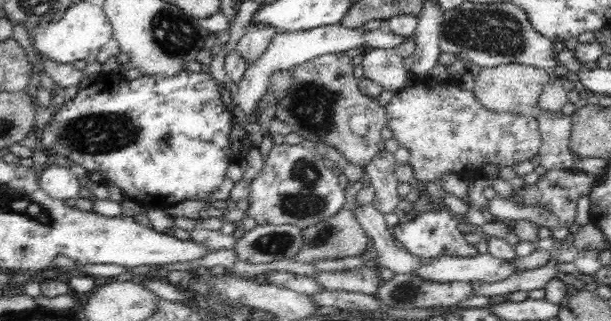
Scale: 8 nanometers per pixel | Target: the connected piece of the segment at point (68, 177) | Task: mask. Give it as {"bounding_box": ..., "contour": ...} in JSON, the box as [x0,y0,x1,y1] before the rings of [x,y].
{"bounding_box":[38,163,79,201],"contour":[[[52,163],[45,165],[38,175],[43,191],[53,199],[70,201],[78,197],[79,178],[69,168],[61,168]]]}

